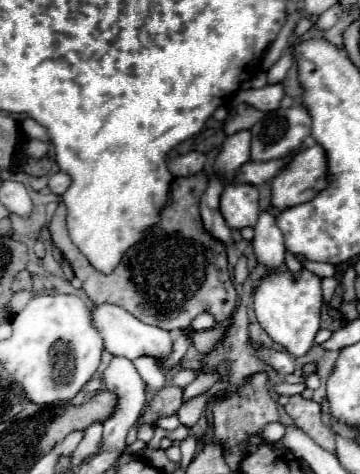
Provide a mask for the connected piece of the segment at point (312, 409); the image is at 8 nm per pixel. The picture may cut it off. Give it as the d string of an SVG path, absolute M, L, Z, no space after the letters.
M291 396L285 412L293 418L293 422L305 430L319 446L325 450L335 450L335 432L323 424L321 420L321 404L313 400L305 400L301 396Z

